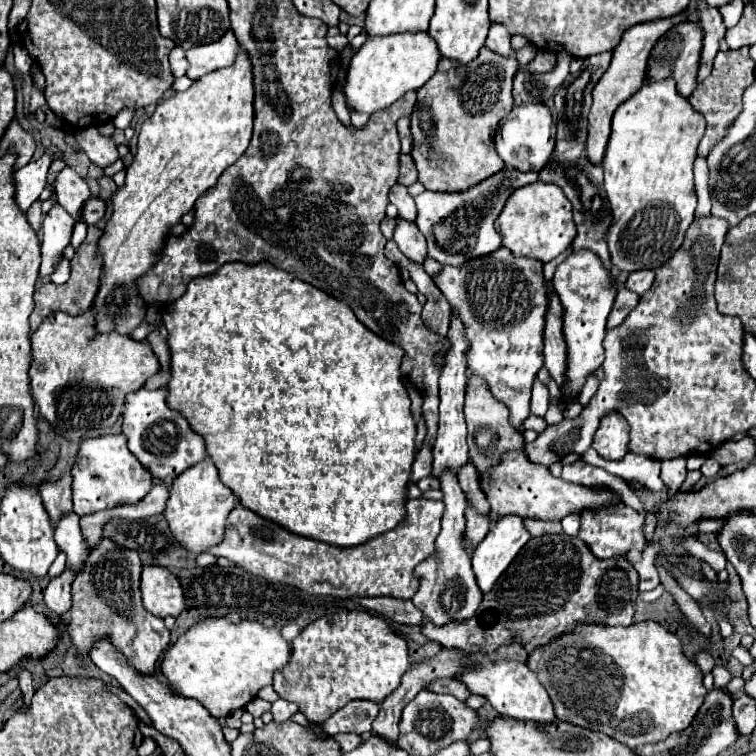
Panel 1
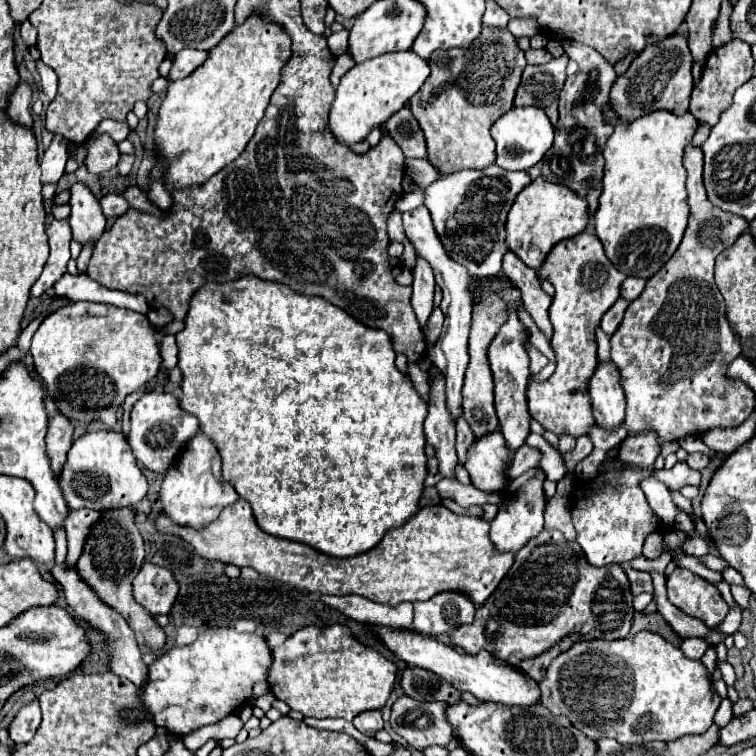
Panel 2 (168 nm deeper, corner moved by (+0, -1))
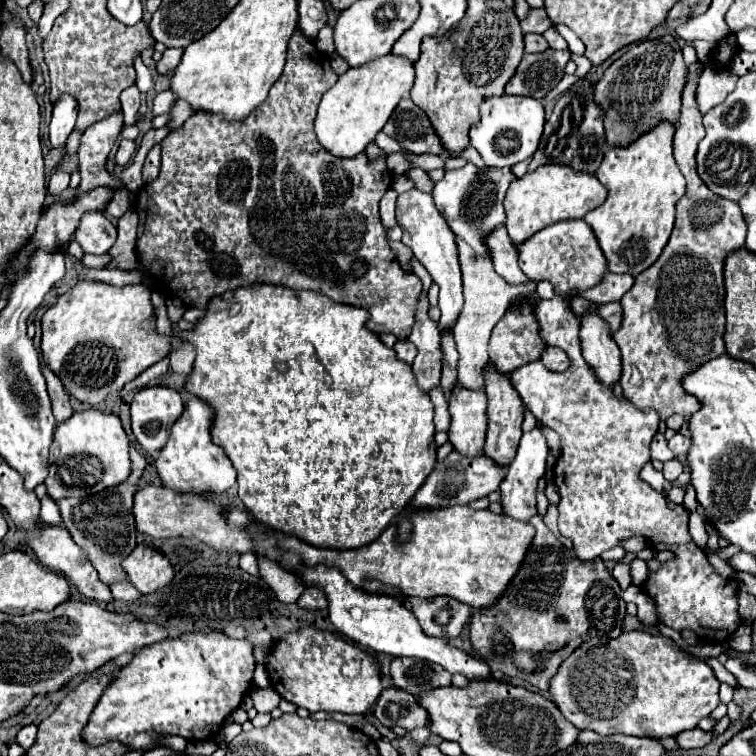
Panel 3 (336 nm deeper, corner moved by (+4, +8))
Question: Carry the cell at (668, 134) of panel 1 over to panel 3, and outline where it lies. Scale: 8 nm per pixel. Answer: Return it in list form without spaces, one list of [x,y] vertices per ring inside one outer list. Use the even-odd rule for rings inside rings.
[[[663,122],[627,148],[611,148],[595,176],[609,190],[607,200],[583,218],[607,258],[607,270],[637,276],[663,252],[675,222],[675,204],[685,194],[685,178],[673,158],[675,126]]]

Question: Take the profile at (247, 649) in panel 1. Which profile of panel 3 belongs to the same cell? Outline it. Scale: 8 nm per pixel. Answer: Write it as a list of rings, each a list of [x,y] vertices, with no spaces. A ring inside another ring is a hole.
[[[191,632],[143,646],[135,652],[131,662],[117,672],[115,680],[107,686],[107,692],[103,692],[95,712],[89,716],[87,728],[83,728],[83,740],[95,746],[105,744],[107,740],[119,740],[129,752],[147,752],[157,748],[159,738],[165,734],[183,736],[189,742],[211,740],[219,734],[219,728],[241,706],[243,698],[251,690],[249,686],[253,680],[253,670],[253,646],[245,638],[233,640],[219,632],[211,632],[207,636]]]

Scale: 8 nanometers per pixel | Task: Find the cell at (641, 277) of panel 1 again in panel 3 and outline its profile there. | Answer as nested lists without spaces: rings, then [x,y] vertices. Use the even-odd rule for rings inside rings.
[[[607,272],[603,276],[603,280],[599,282],[599,286],[595,288],[589,288],[585,292],[577,292],[574,294],[587,298],[595,304],[607,304],[607,302],[619,302],[623,298],[623,294],[633,286],[635,278],[631,274],[611,274]]]

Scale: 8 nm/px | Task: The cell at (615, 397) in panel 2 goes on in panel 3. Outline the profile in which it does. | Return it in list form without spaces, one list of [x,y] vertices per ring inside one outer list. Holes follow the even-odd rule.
[[[595,308],[581,316],[579,340],[585,362],[593,368],[603,384],[613,386],[621,376],[621,352],[611,336],[609,324]]]

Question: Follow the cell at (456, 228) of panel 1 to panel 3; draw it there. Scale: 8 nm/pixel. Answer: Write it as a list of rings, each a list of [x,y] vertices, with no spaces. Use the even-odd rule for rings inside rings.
[[[467,164],[459,170],[445,172],[445,178],[435,184],[433,200],[441,216],[447,220],[453,234],[463,238],[475,252],[489,258],[485,248],[485,236],[499,224],[505,222],[503,214],[503,198],[513,182],[511,168],[477,168],[475,164]]]

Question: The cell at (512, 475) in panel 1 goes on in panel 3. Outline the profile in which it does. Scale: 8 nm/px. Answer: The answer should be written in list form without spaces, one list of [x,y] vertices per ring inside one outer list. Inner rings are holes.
[[[455,382],[453,396],[449,400],[451,428],[449,442],[463,456],[481,456],[485,430],[487,430],[487,398],[483,390],[467,390]]]

